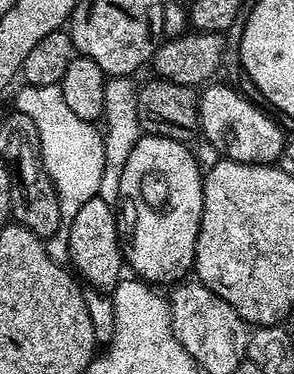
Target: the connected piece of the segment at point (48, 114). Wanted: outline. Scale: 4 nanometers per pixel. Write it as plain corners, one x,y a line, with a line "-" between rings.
25,84
17,92
16,111
27,114
31,122
35,122
37,137
41,143
41,161
51,178
59,198
59,214
61,225
55,234
45,240
45,249
51,262
61,268
69,268
69,227
75,222
75,214
80,208
98,199
99,181
103,178
103,150
105,141
96,123
79,118
71,106
67,106
63,98
63,90
59,86
31,86

